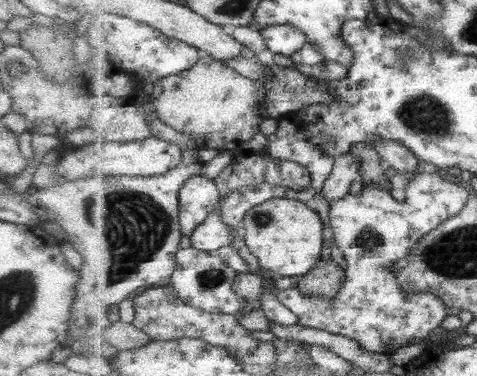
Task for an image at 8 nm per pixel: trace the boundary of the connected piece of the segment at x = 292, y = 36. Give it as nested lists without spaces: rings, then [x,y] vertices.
[[[294,25],[268,26],[260,30],[268,50],[288,58],[309,42],[306,33]]]

